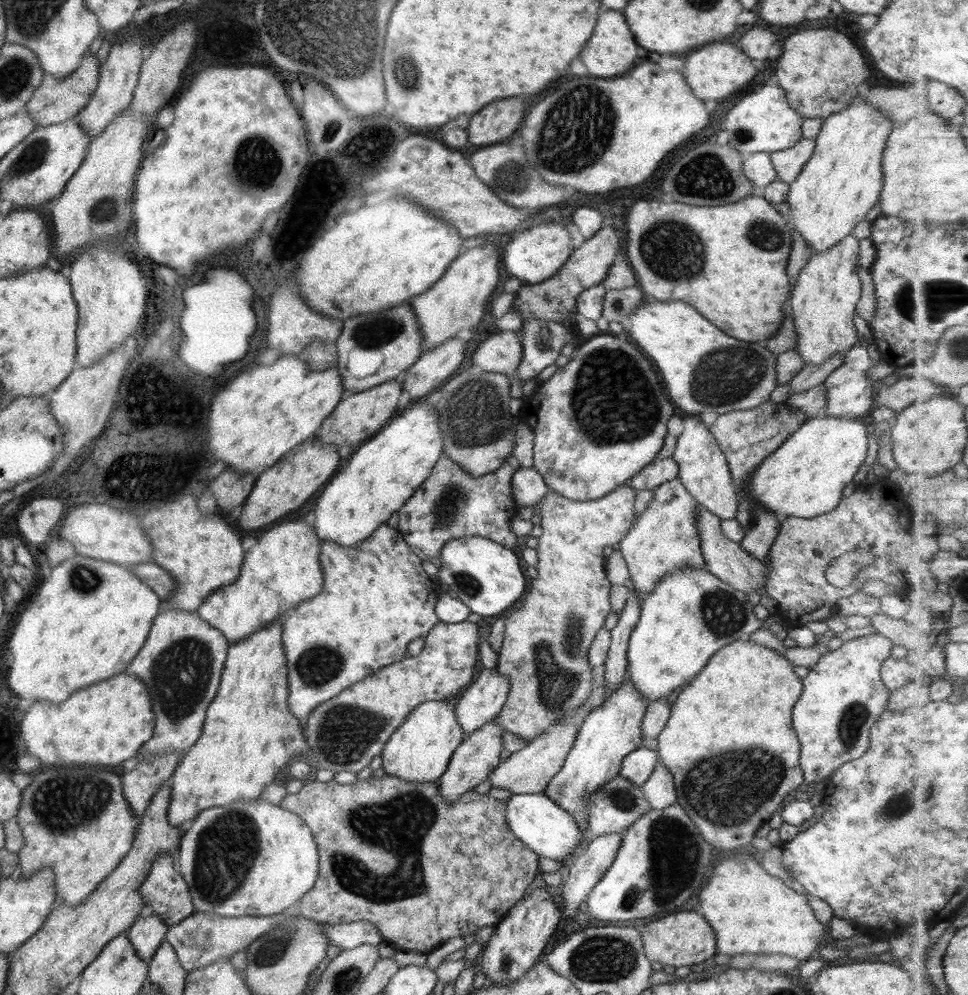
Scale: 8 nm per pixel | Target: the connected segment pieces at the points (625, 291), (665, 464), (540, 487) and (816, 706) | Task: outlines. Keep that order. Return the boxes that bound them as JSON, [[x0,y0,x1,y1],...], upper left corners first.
[[602,287,644,326],[628,457,678,490],[511,467,552,506],[792,633,893,788]]

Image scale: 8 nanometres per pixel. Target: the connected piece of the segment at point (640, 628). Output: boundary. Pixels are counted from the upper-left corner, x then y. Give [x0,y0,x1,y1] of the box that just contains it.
[627,568,763,702]

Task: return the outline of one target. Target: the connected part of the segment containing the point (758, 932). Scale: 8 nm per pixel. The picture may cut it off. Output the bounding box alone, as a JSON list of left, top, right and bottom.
[698,854,826,961]

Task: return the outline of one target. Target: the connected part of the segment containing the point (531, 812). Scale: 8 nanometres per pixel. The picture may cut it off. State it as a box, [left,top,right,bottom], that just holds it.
[506,793,584,861]

